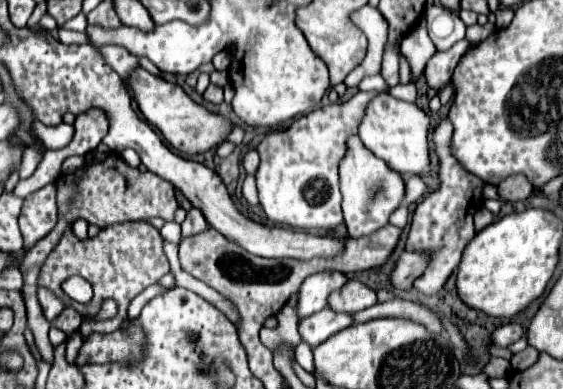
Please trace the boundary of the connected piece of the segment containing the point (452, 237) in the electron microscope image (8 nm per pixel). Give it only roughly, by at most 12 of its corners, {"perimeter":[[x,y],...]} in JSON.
{"perimeter":[[452,123],[432,133],[440,187],[416,205],[406,251],[426,251],[414,281],[438,293],[476,235],[484,181],[450,155]]}

